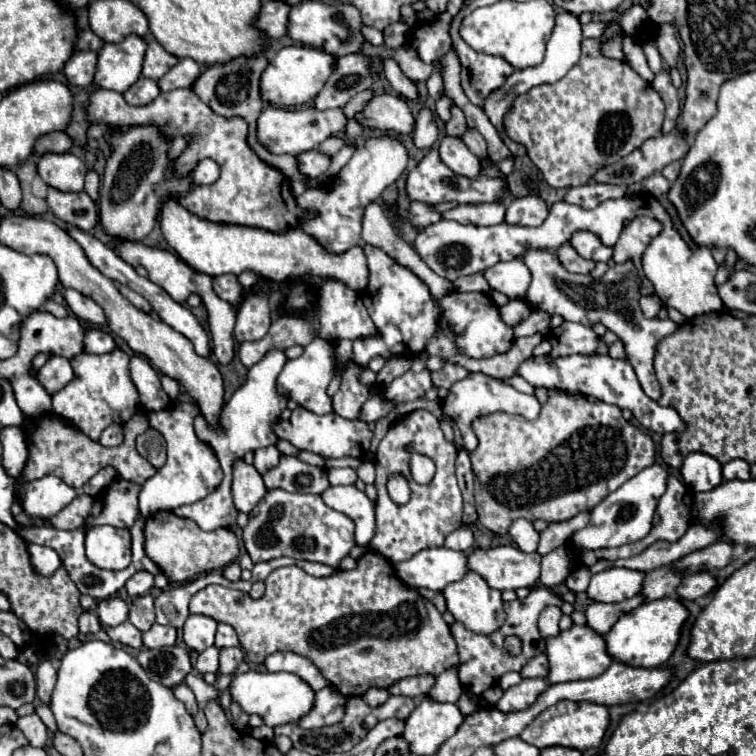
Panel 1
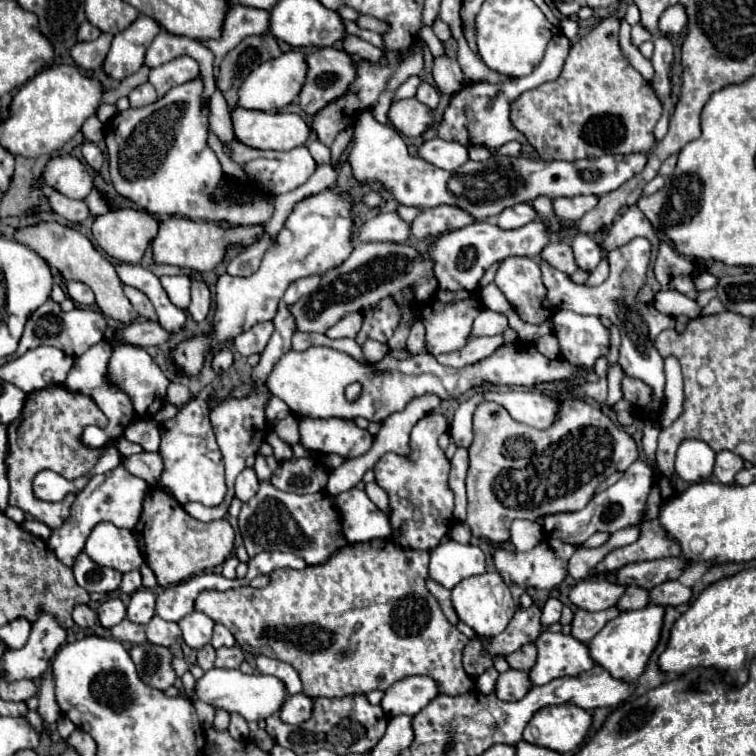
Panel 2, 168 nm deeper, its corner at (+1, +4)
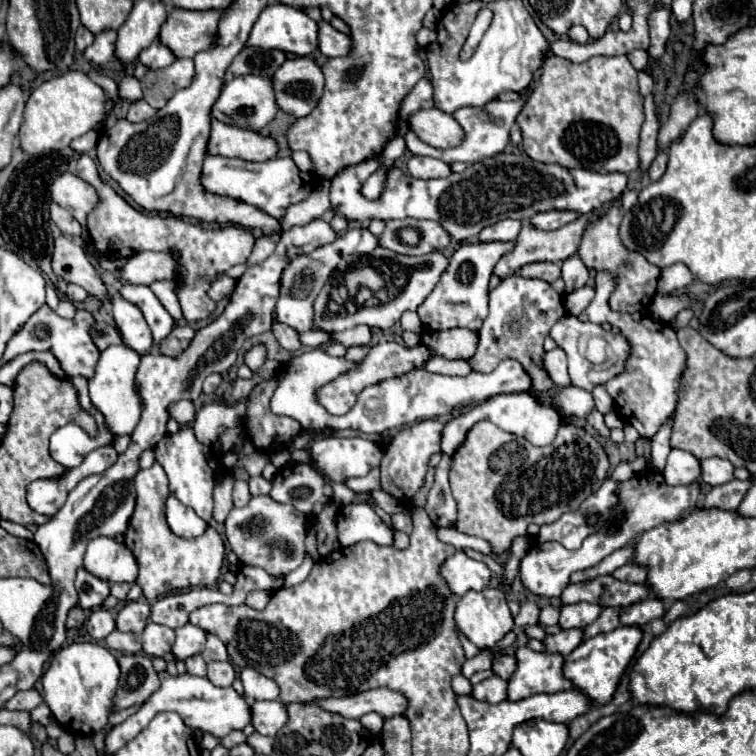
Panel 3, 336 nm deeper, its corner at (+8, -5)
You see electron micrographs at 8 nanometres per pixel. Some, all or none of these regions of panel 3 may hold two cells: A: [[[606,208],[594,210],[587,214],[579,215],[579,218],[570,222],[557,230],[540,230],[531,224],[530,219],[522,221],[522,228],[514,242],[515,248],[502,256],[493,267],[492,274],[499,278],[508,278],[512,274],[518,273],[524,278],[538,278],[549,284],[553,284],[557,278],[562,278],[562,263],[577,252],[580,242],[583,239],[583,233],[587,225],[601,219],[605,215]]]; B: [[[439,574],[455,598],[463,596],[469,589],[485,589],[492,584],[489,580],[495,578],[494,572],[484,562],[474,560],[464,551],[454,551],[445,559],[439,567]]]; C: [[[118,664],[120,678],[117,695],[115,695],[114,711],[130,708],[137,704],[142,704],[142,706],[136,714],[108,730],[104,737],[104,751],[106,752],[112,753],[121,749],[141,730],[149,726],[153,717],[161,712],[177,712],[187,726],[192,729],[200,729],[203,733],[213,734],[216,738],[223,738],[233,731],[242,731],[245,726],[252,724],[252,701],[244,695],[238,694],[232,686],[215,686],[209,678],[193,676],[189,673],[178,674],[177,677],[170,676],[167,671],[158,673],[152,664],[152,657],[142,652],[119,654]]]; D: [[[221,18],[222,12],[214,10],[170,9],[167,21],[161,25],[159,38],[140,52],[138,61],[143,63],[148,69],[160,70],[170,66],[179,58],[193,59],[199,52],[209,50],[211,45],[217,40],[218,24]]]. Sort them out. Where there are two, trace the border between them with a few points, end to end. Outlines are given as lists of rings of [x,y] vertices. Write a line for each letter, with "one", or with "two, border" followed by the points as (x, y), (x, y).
A: two, border (560, 264), (557, 261), (532, 261), (526, 263), (518, 272)
B: one
C: two, border (158, 673), (160, 686), (141, 703)
D: two, border (158, 39), (168, 48), (178, 58)

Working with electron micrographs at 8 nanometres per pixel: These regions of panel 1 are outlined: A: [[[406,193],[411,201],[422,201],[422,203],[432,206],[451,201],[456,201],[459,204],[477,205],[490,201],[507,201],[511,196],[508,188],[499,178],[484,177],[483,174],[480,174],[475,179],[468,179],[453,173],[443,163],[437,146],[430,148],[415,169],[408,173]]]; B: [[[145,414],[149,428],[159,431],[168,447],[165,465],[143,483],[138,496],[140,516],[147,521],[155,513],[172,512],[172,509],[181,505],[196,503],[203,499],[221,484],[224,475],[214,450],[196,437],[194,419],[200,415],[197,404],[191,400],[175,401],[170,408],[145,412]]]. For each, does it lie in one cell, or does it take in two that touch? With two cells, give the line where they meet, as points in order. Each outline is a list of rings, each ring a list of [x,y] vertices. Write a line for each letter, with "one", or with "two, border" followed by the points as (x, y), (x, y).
A: one
B: one

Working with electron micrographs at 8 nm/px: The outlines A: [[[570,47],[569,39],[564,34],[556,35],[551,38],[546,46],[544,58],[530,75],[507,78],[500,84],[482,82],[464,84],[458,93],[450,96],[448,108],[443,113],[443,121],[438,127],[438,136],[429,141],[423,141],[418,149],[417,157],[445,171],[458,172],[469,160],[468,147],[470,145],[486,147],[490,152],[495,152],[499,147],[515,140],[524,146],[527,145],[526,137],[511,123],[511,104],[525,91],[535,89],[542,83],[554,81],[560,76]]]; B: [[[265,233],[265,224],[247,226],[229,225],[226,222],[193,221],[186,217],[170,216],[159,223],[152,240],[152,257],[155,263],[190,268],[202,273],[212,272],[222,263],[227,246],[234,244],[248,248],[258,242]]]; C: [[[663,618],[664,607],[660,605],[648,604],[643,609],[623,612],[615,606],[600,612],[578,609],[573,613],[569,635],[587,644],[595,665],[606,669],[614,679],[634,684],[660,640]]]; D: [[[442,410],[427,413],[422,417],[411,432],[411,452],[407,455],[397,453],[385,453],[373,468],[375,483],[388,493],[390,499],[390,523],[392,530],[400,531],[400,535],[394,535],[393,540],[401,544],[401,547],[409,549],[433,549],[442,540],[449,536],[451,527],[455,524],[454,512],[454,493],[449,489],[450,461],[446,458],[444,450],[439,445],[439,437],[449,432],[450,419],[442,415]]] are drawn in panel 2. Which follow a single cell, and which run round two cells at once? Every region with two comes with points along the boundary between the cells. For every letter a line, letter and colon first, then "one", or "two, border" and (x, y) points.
A: two, border (437, 137), (459, 142), (467, 148)
B: one
C: two, border (620, 611), (603, 627), (587, 644)
D: one

